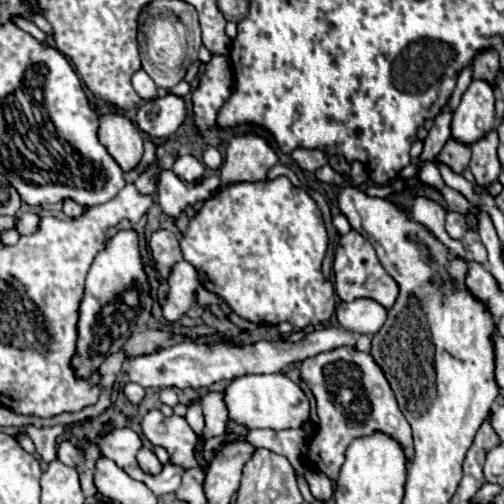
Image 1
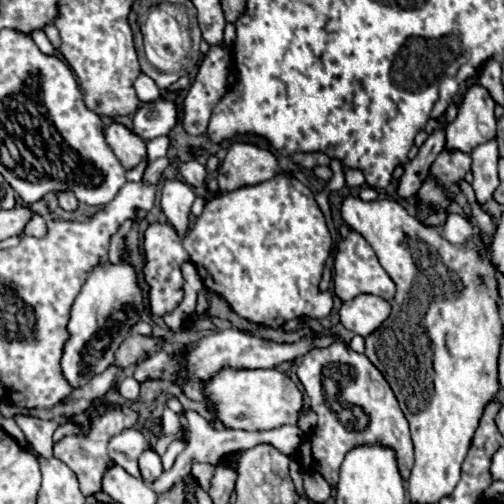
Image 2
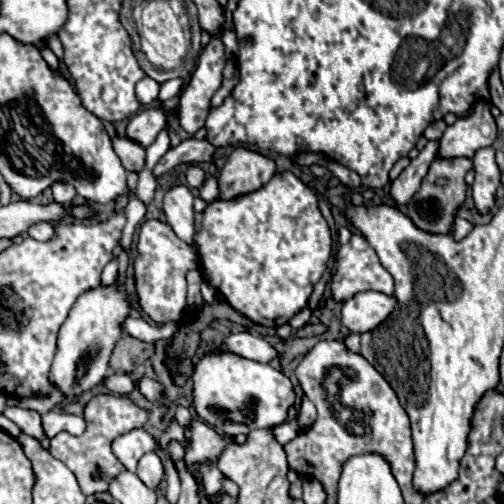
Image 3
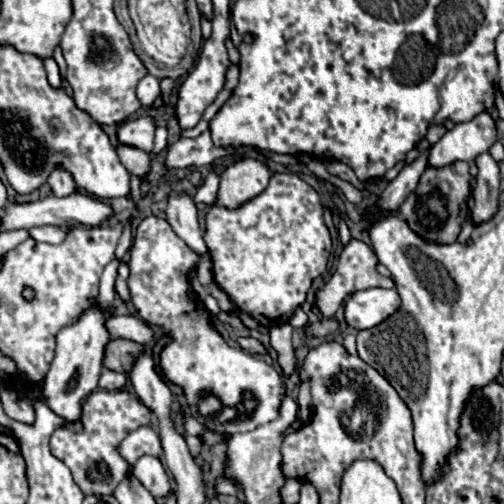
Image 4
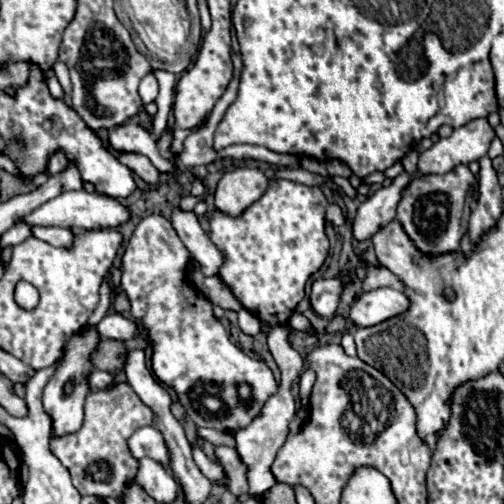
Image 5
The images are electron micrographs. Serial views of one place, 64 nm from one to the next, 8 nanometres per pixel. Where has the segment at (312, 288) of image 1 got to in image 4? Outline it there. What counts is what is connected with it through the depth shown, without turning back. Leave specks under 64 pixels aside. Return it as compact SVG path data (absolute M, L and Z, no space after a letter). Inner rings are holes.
M290 172L272 174L268 188L236 210L218 204L210 206L206 214L204 242L210 250L214 282L230 296L238 310L252 316L258 324L266 328L272 328L274 324L286 324L294 310L304 304L312 280L324 274L330 258L330 232L322 214L324 208L314 188Z

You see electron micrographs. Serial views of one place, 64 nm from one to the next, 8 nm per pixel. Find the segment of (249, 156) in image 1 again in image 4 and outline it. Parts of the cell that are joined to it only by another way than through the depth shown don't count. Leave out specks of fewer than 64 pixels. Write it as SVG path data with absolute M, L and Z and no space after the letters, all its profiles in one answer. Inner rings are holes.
M240 156L220 174L220 190L216 204L226 208L238 208L240 204L266 190L270 176L272 172L264 162Z

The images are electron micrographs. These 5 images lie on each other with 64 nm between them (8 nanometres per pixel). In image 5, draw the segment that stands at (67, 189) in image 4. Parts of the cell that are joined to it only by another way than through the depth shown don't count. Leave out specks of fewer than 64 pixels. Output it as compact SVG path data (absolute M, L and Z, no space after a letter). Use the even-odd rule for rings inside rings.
M56 152L50 156L50 164L48 164L48 176L56 176L60 174L64 168L68 166L68 160L62 152Z

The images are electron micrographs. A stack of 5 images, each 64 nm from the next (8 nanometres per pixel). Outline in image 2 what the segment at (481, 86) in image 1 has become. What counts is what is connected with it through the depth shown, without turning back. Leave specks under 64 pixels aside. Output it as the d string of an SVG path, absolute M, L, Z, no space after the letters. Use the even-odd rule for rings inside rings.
M472 84L462 98L458 116L446 126L446 148L472 152L478 144L492 140L496 136L494 106L496 102L484 86Z

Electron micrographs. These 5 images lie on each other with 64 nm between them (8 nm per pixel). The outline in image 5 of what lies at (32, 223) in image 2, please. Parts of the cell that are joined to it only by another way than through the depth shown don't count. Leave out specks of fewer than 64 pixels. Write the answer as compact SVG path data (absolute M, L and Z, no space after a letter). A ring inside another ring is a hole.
M34 226L32 228L32 236L36 236L38 240L44 240L52 246L70 246L74 234L68 228L58 228L58 226Z

